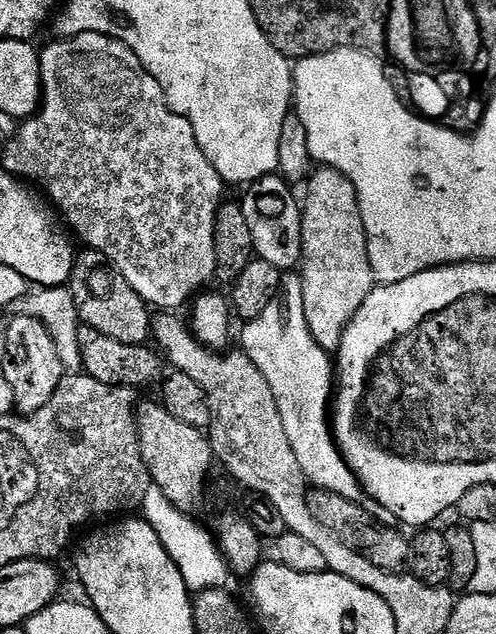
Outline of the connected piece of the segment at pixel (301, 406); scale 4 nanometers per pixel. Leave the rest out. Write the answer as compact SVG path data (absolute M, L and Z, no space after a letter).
M285 275L274 302L266 306L262 315L247 321L243 327L244 333L240 336L244 343L242 351L253 360L274 392L278 410L282 414L282 426L286 426L286 438L290 438L294 458L298 458L298 466L302 466L305 480L309 485L342 494L342 498L350 498L350 502L360 504L366 514L378 518L382 526L397 527L394 514L390 514L386 506L365 493L340 449L336 447L330 423L330 401L334 396L334 360L322 346L318 346L318 342L314 342L314 334L310 334L299 275Z

